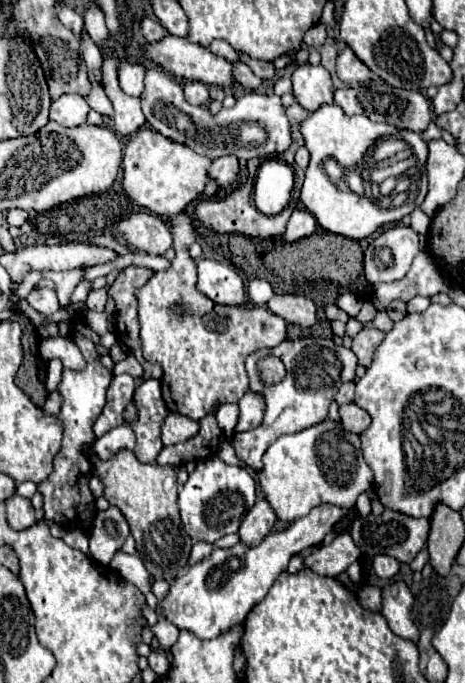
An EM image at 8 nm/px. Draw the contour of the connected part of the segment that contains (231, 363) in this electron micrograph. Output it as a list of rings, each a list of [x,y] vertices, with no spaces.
[[[179,212],[167,220],[167,228],[173,234],[175,258],[171,268],[165,272],[155,272],[149,282],[137,290],[139,300],[139,326],[141,326],[142,352],[147,362],[159,362],[163,366],[163,400],[171,412],[179,412],[191,420],[201,420],[217,400],[237,402],[249,388],[249,378],[245,372],[245,358],[259,348],[273,348],[285,340],[285,320],[275,316],[263,306],[221,306],[209,300],[201,290],[197,290],[197,266],[189,256],[189,244],[197,240],[197,228],[187,212]]]

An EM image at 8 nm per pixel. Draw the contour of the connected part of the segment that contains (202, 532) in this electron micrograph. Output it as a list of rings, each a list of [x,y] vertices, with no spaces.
[[[219,456],[199,460],[195,470],[189,474],[189,480],[179,490],[179,510],[185,530],[189,526],[199,540],[209,544],[225,534],[237,532],[245,514],[255,504],[255,490],[257,484],[243,466],[225,464]]]

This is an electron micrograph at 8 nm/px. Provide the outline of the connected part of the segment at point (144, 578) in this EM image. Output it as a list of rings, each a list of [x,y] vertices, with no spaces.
[[[119,550],[113,560],[111,560],[111,566],[109,566],[113,572],[117,572],[121,578],[125,578],[127,582],[131,582],[133,586],[137,586],[145,598],[147,598],[147,604],[161,616],[161,610],[159,610],[159,602],[157,598],[153,596],[151,592],[151,584],[149,584],[149,574],[141,562],[139,556],[131,556],[131,554],[125,554],[123,550]]]

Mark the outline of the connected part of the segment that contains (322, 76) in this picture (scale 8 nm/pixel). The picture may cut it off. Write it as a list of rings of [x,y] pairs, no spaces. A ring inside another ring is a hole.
[[[321,64],[297,66],[291,74],[291,80],[293,80],[293,96],[305,110],[315,112],[323,104],[333,104],[331,76]]]

